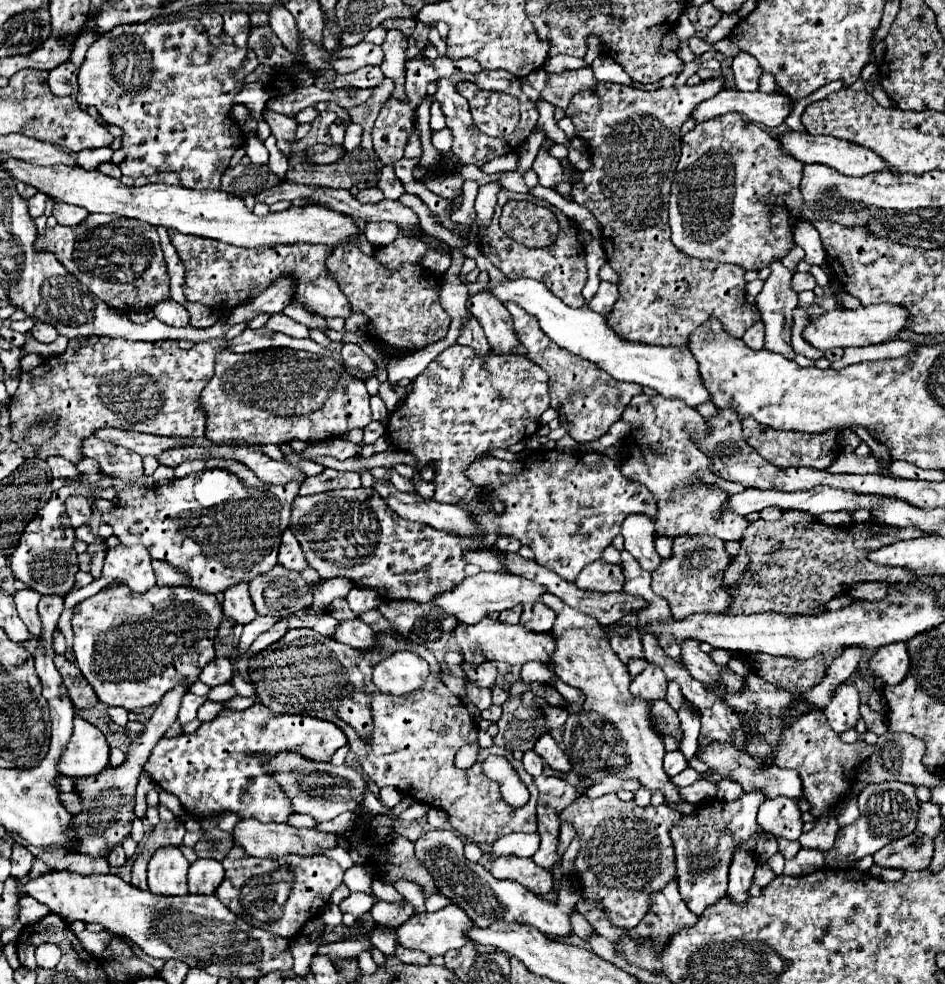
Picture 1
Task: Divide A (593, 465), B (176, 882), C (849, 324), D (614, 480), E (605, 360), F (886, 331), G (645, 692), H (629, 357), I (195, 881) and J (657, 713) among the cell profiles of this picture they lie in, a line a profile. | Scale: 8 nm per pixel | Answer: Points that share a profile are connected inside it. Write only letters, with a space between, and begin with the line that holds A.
A D
B
C F
E H
G
I
J

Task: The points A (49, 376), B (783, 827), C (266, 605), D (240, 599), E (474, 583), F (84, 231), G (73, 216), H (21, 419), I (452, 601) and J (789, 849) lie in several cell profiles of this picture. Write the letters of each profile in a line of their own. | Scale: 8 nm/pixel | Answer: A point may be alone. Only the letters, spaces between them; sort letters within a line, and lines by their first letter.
A H
B
C
D
E I
F
G
J

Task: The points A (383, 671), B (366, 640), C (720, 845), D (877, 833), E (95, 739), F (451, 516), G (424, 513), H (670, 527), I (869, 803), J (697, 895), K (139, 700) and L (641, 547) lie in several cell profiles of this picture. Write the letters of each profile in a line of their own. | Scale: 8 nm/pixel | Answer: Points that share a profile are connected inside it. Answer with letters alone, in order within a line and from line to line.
A
B
C J
D I
E
F G
H
K
L

